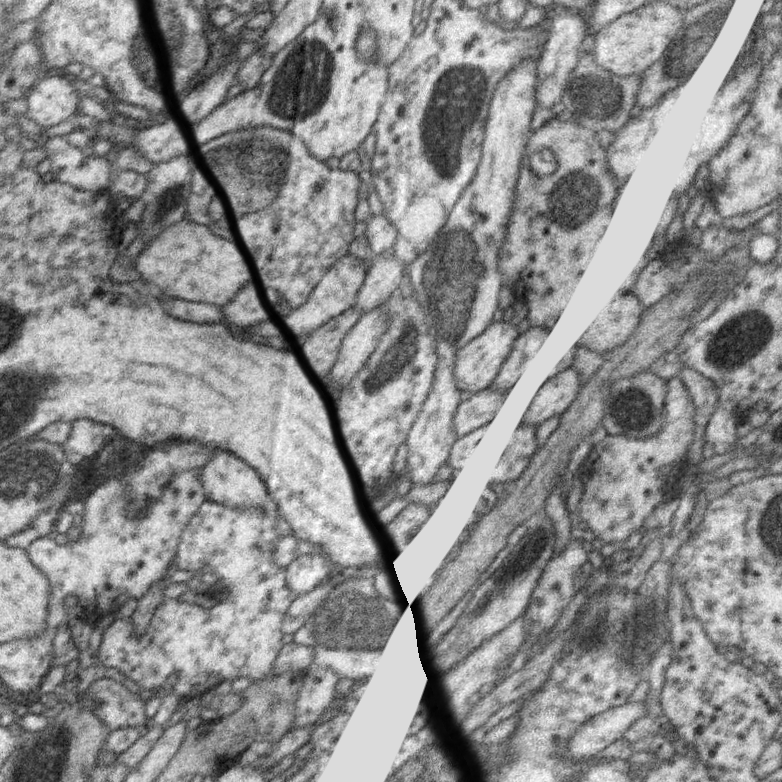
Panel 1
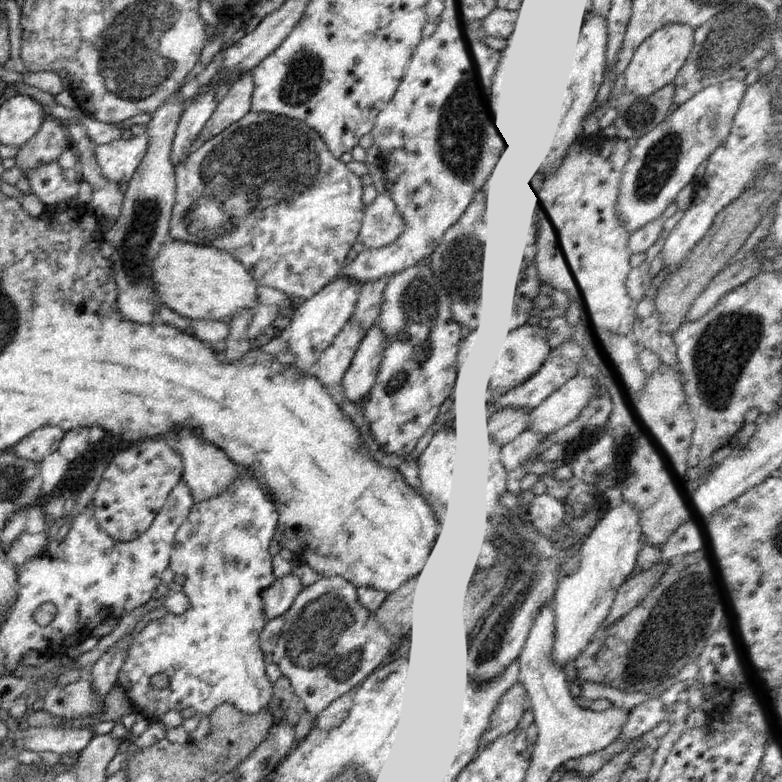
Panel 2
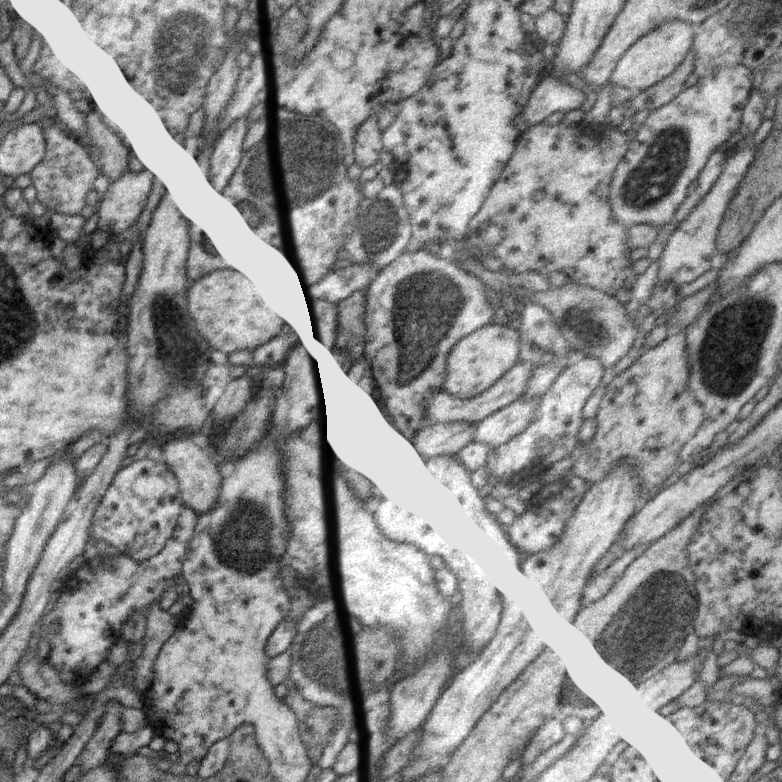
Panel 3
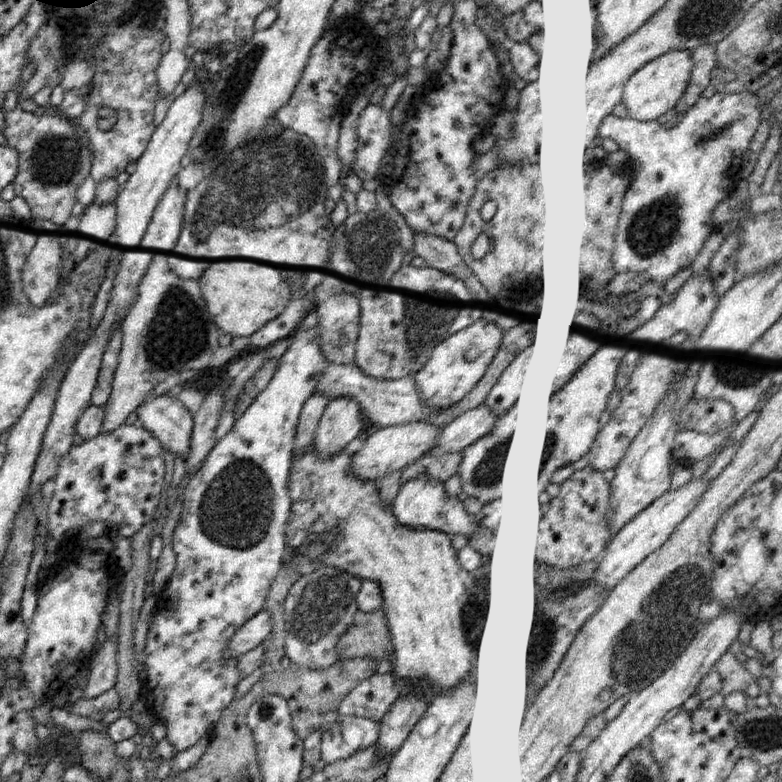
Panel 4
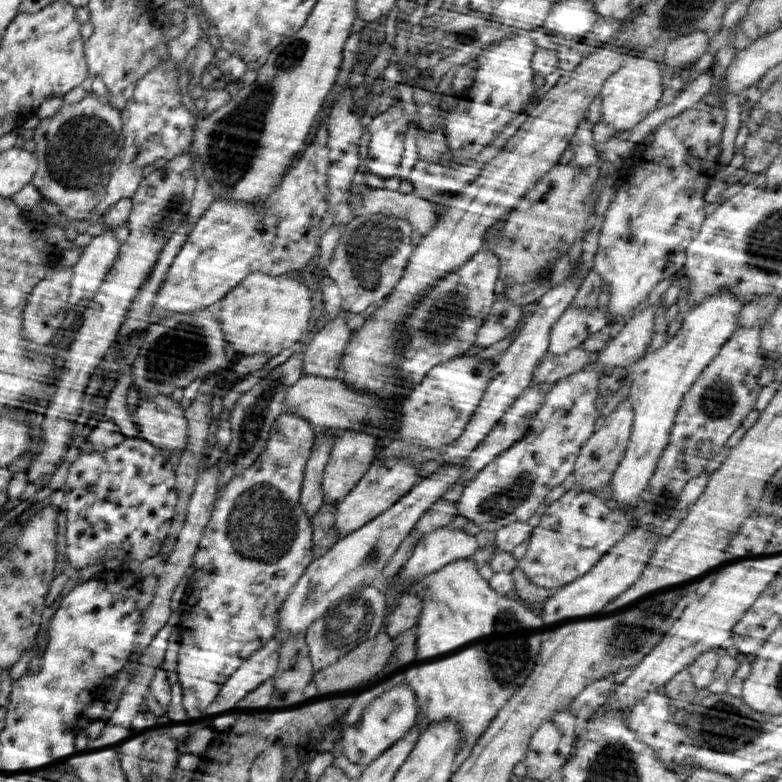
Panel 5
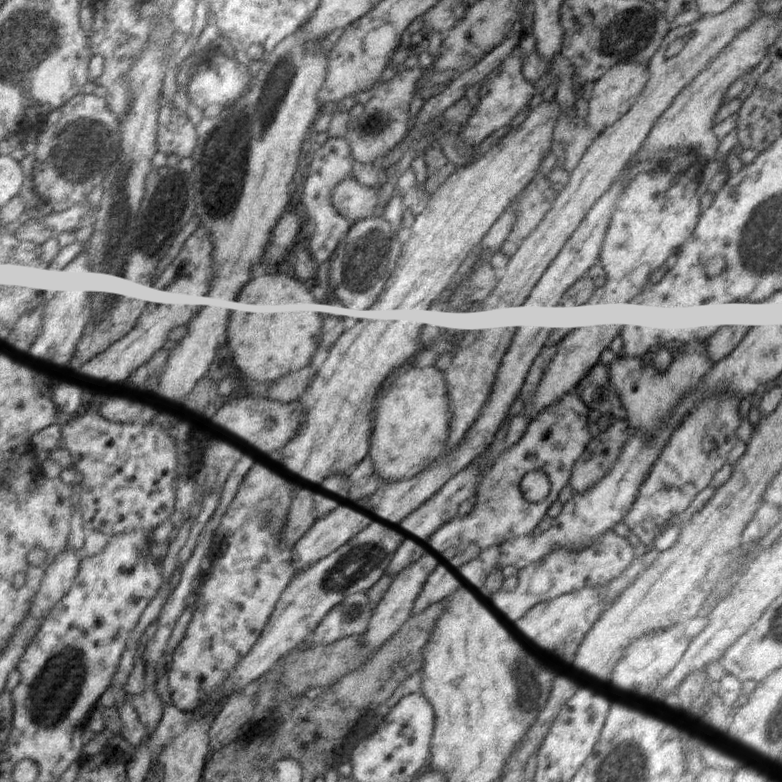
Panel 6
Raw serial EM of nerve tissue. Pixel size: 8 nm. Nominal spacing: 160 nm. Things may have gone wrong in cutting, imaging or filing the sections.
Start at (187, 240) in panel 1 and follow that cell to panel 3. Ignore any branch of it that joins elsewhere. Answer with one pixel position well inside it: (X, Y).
(232, 310)

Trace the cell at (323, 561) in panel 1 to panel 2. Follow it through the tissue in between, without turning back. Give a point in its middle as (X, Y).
(279, 598)

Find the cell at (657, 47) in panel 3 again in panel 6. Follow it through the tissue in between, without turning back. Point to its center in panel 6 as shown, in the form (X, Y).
(618, 90)

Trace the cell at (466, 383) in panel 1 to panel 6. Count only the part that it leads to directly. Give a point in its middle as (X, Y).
(411, 429)

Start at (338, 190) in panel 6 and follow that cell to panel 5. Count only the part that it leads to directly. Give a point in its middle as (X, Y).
(412, 208)

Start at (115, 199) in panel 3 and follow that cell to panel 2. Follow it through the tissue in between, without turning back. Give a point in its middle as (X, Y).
(119, 159)

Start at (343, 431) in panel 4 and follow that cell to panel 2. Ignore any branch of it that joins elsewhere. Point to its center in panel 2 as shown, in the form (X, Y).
(357, 382)

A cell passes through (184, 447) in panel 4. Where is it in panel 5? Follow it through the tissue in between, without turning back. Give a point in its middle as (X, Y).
(161, 421)

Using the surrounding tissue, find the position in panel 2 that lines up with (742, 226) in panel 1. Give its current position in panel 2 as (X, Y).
(725, 218)

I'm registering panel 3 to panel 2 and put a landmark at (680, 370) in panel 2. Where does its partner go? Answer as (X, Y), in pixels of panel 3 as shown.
(693, 346)

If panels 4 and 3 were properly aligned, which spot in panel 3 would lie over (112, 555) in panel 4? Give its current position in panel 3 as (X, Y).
(126, 577)

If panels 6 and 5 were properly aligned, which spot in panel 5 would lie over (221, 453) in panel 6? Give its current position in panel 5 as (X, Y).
(213, 474)

